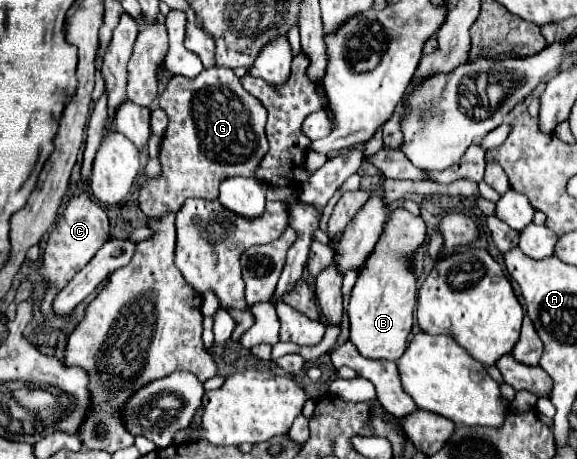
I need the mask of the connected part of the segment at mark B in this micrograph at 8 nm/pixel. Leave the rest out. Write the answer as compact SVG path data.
M395 208L383 224L383 234L375 246L375 252L371 252L361 266L349 298L347 314L351 322L351 342L357 346L361 356L375 360L397 360L405 352L417 302L417 274L413 260L415 252L425 242L425 220L405 208Z

